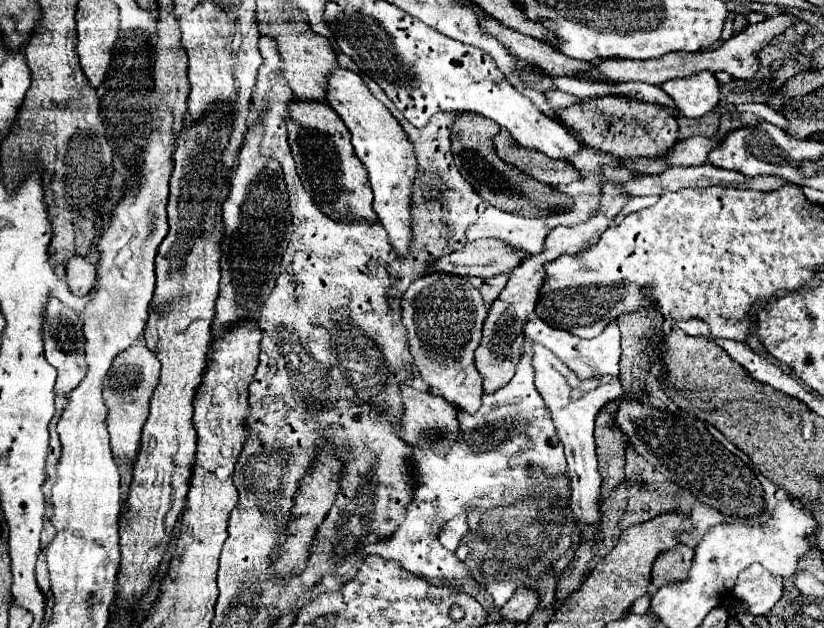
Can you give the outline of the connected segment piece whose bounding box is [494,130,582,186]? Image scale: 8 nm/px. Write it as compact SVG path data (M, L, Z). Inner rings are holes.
M502 130L494 138L494 146L498 156L504 158L508 164L514 164L522 172L550 186L570 184L572 180L578 180L578 176L582 176L568 160L554 160L542 152L534 152L532 148L522 148L520 144L514 144L510 132L506 130Z

